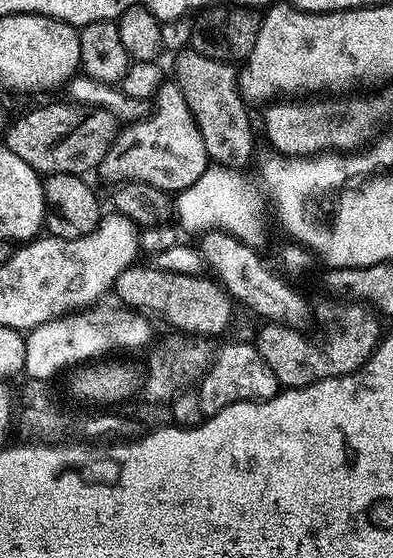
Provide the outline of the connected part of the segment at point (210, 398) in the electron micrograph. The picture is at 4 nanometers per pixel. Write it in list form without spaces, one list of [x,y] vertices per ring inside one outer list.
[[[232,341],[224,345],[216,354],[212,353],[207,368],[204,369],[198,386],[200,409],[211,415],[243,401],[268,401],[281,392],[279,379],[266,367],[266,359],[257,351],[255,344]]]

